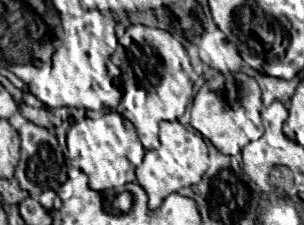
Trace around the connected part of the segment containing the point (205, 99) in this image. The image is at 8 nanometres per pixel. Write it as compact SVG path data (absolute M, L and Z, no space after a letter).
M223 75L214 77L206 81L204 86L198 90L198 94L194 96L194 104L192 104L192 128L196 128L204 138L208 138L218 152L222 154L240 154L242 148L251 141L258 140L264 133L264 127L260 112L246 112L242 104L236 105L239 108L233 108L227 103L222 95L210 90L211 87L223 87Z

